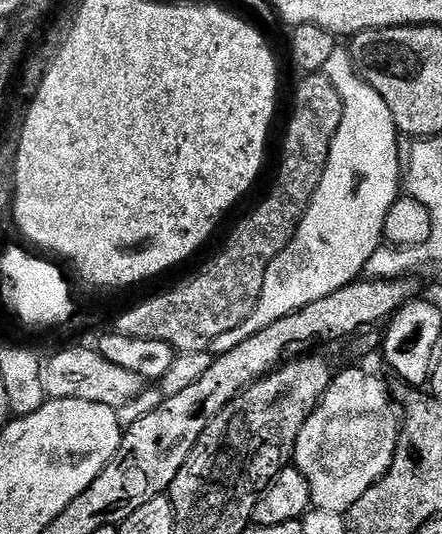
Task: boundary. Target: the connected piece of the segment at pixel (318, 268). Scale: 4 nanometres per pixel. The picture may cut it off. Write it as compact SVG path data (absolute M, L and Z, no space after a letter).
M336 47L333 56L329 58L329 63L325 63L322 76L335 84L343 104L341 127L337 127L337 135L331 144L325 175L309 203L307 214L301 219L295 238L285 251L281 251L281 255L277 255L277 259L273 259L273 263L269 263L269 271L265 271L265 287L261 287L261 295L257 299L257 307L253 315L249 315L249 319L245 319L241 327L233 327L233 331L225 331L225 335L213 339L210 347L212 354L233 351L233 347L245 343L249 335L257 335L257 331L265 331L265 327L277 323L277 319L285 319L285 315L293 311L301 311L301 307L309 307L309 303L317 303L317 299L325 299L325 295L333 295L333 291L341 291L341 287L360 280L362 273L359 272L366 265L366 276L373 281L399 279L404 276L404 250L399 247L379 249L379 244L384 244L385 241L389 211L401 196L399 190L401 162L398 151L401 134L395 127L395 120L385 99L377 95L377 91L373 91L370 83L362 77L346 48Z

